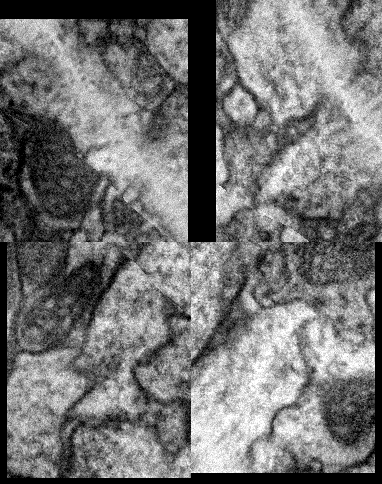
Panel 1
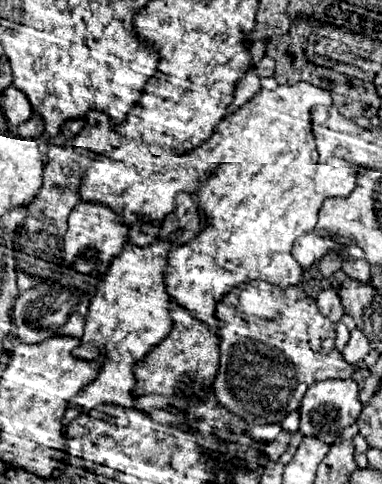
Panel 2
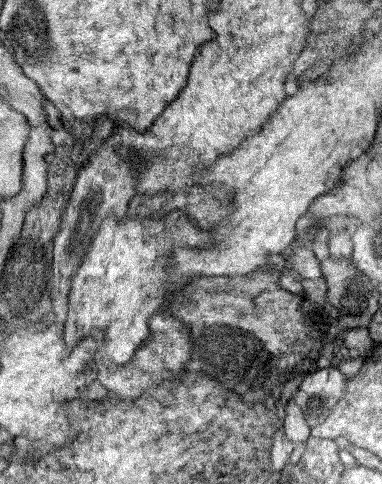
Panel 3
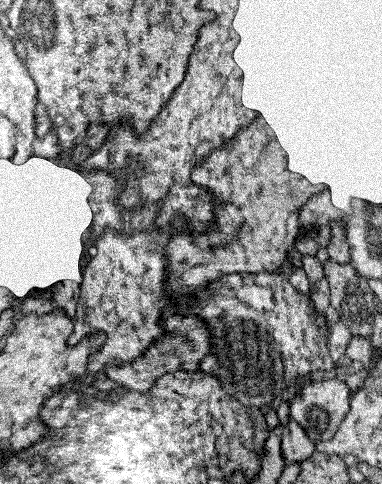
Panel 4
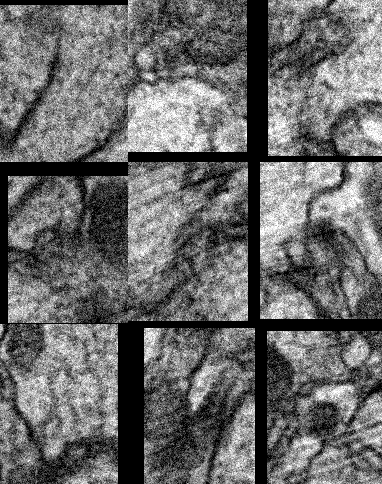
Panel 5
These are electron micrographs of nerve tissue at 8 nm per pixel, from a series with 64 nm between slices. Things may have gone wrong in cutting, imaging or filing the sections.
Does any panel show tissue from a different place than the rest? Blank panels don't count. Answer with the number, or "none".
none

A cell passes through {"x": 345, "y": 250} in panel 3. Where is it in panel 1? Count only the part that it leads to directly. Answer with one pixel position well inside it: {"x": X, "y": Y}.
{"x": 121, "y": 30}

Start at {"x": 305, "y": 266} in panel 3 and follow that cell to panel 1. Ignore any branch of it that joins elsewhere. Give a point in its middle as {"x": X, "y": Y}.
{"x": 93, "y": 67}

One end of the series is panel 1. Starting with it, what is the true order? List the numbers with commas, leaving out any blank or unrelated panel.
1, 2, 5, 4, 3

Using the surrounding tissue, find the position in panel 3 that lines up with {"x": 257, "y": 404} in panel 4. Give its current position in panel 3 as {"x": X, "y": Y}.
{"x": 258, "y": 403}

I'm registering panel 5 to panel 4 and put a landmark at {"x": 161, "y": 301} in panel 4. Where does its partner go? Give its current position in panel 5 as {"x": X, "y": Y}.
{"x": 308, "y": 119}

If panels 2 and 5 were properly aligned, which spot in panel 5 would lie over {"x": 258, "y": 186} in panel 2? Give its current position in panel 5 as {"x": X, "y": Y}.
{"x": 376, "y": 10}

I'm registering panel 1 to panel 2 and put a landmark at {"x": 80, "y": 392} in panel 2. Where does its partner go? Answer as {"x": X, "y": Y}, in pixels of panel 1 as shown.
{"x": 85, "y": 398}

